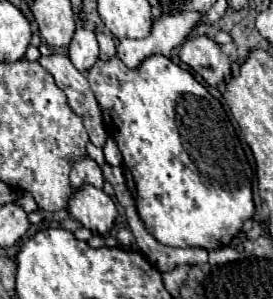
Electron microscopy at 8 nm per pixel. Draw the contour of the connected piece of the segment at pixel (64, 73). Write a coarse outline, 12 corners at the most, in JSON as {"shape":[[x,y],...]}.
{"shape":[[66,55],[38,63],[52,73],[72,111],[82,117],[90,141],[104,147],[106,131],[86,77]]}

